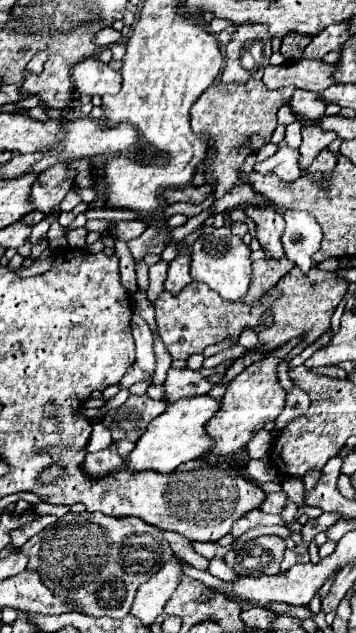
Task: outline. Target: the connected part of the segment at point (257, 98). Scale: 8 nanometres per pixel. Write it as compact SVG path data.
M247 81L243 85L217 85L213 83L205 93L193 103L191 127L195 133L207 133L211 147L211 175L215 177L215 199L223 197L235 185L237 171L251 153L257 153L263 145L271 141L273 129L277 127L277 111L291 99L293 87L283 87L277 91L267 89L261 81Z

